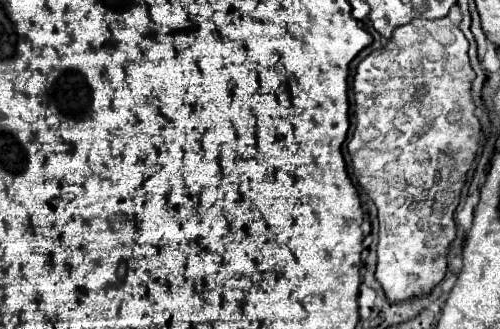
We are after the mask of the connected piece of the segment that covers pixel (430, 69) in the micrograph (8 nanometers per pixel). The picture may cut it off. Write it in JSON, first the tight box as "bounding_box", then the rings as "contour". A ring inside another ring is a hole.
{"bounding_box":[349,18,481,304],"contour":[[[439,18],[439,20],[413,20],[405,26],[399,26],[395,30],[395,34],[391,36],[389,44],[385,48],[375,50],[371,56],[367,56],[359,66],[357,66],[357,74],[353,78],[353,92],[355,92],[355,132],[353,138],[349,142],[349,154],[353,160],[353,170],[355,176],[359,180],[359,186],[373,198],[377,210],[379,210],[379,244],[377,244],[377,270],[375,270],[375,278],[381,284],[387,300],[391,304],[401,304],[407,302],[411,298],[421,298],[433,292],[433,288],[443,280],[445,272],[447,272],[447,254],[449,254],[449,246],[457,236],[457,228],[455,228],[455,218],[453,212],[461,200],[461,188],[467,182],[467,172],[473,168],[475,164],[475,156],[481,148],[481,122],[475,116],[475,102],[471,96],[471,84],[475,78],[475,72],[469,64],[469,56],[467,56],[467,48],[469,42],[463,36],[463,32],[459,30],[459,26],[455,26],[449,18]]]}

